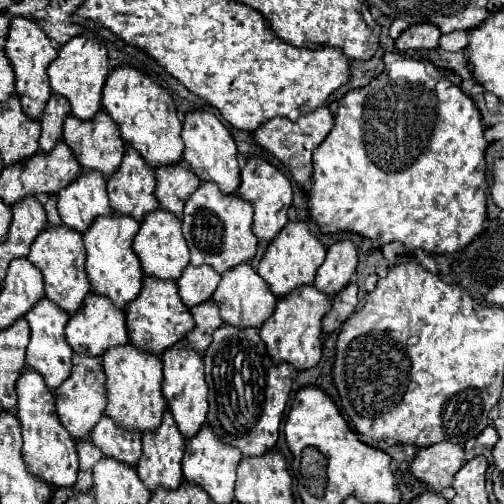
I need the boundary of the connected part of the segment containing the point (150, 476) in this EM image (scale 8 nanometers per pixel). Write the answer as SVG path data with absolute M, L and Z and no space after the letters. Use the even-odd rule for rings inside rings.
M166 410L162 416L162 424L156 430L148 430L142 434L142 456L136 464L136 472L138 472L140 480L148 486L148 490L154 490L160 486L174 490L184 480L184 476L180 472L182 456L184 456L184 436L180 434L180 430L172 418L172 412Z

